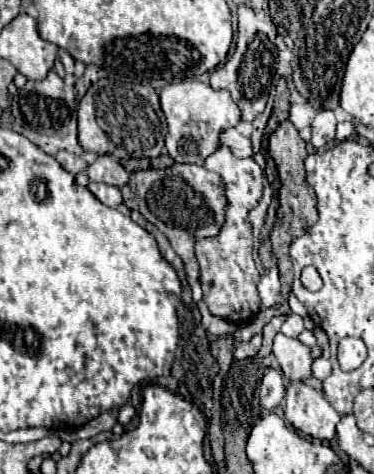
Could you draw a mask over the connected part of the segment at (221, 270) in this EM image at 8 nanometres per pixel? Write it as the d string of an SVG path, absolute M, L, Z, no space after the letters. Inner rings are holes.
M218 148L212 156L206 158L204 166L210 172L220 174L226 186L226 224L222 226L216 238L196 240L196 258L200 264L200 284L204 292L204 302L214 316L228 318L230 322L242 326L250 322L260 310L260 298L256 292L256 284L260 274L252 260L252 232L246 220L248 212L258 204L262 196L264 172L254 162L254 158L236 158L230 148Z

